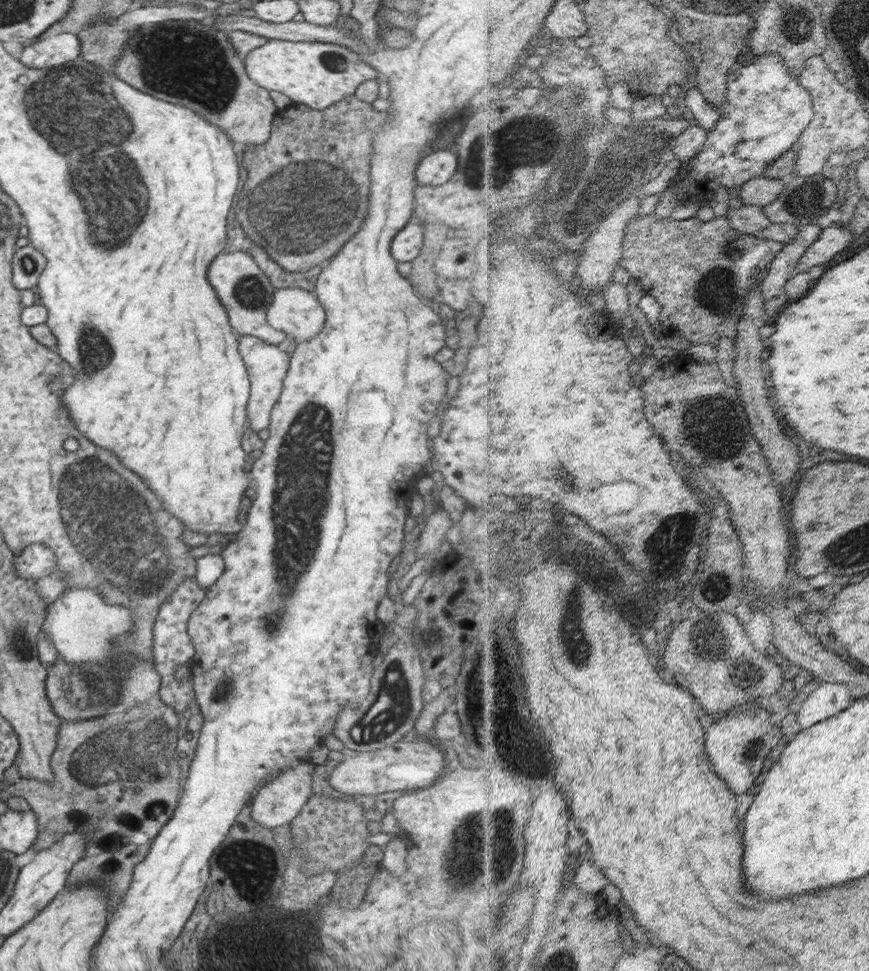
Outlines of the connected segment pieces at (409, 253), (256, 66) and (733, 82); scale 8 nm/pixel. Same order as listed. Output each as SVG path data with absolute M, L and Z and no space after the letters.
M411 221L391 240L390 252L397 262L413 261L423 248L424 224Z
M267 39L260 48L253 49L245 56L243 63L247 75L262 88L284 92L293 100L293 104L302 103L314 110L328 108L335 102L340 102L346 96L354 95L354 91L362 82L379 78L378 71L372 65L363 61L358 53L345 46L325 42L290 42L285 40Z
M781 54L760 55L751 63L738 65L728 80L728 98L724 106L719 108L722 116L718 126L709 133L709 139L701 154L692 162L683 165L682 174L672 184L672 187L677 188L677 195L682 203L694 197L709 200L718 190L718 186L726 186L728 190L736 186L742 188L749 180L764 175L770 164L798 146L801 136L817 116L813 94L801 83L800 78L793 76Z

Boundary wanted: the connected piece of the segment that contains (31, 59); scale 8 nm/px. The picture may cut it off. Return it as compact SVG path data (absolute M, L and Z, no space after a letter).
M64 33L41 36L23 46L20 63L33 69L52 69L81 57L77 35Z

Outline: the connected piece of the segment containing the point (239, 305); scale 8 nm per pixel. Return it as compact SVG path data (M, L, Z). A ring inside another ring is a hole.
M246 249L231 253L226 251L218 253L208 267L207 278L214 288L216 296L220 298L222 306L226 309L232 330L239 336L254 336L272 346L279 345L288 338L286 333L282 333L268 324L267 308L270 306L276 290Z

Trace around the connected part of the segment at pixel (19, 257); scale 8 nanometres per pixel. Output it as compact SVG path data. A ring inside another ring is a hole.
M32 245L20 247L14 253L14 286L20 290L32 289L39 283L39 276L46 266L45 256Z

